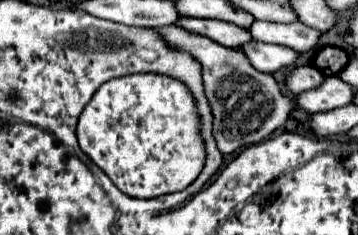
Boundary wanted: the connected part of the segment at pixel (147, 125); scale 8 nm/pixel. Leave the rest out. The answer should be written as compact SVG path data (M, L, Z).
M132 74L102 84L86 104L78 120L78 144L90 160L100 166L106 176L132 198L158 198L162 194L180 192L196 176L204 164L204 144L196 124L196 104L192 94L178 80L156 74Z

